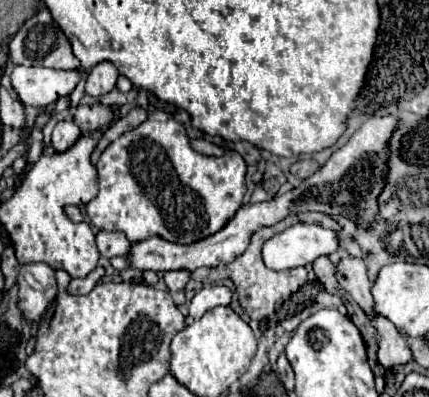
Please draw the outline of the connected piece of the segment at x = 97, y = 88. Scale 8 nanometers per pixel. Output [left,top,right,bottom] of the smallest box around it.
[85,62,119,98]

